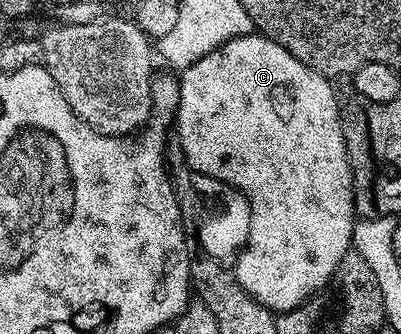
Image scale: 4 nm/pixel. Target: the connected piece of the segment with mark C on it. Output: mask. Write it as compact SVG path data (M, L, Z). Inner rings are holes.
M258 32L233 38L232 41L225 42L220 48L208 52L206 56L194 62L193 74L194 79L190 82L190 90L188 86L188 89L180 96L177 112L180 126L182 122L180 138L186 149L186 165L195 175L231 176L230 174L242 174L236 179L236 185L241 197L252 208L251 231L248 237L248 248L241 250L233 263L234 276L244 288L244 292L251 294L261 306L266 306L275 312L295 310L297 306L309 300L312 295L330 285L330 278L336 272L340 260L352 250L353 230L356 223L354 181L342 135L340 98L334 95L334 90L330 87L333 86L331 79L324 77L320 72L312 72L312 68L300 64L300 60L296 60L296 56L292 56L292 52L280 48L280 44L276 44L271 38Z

